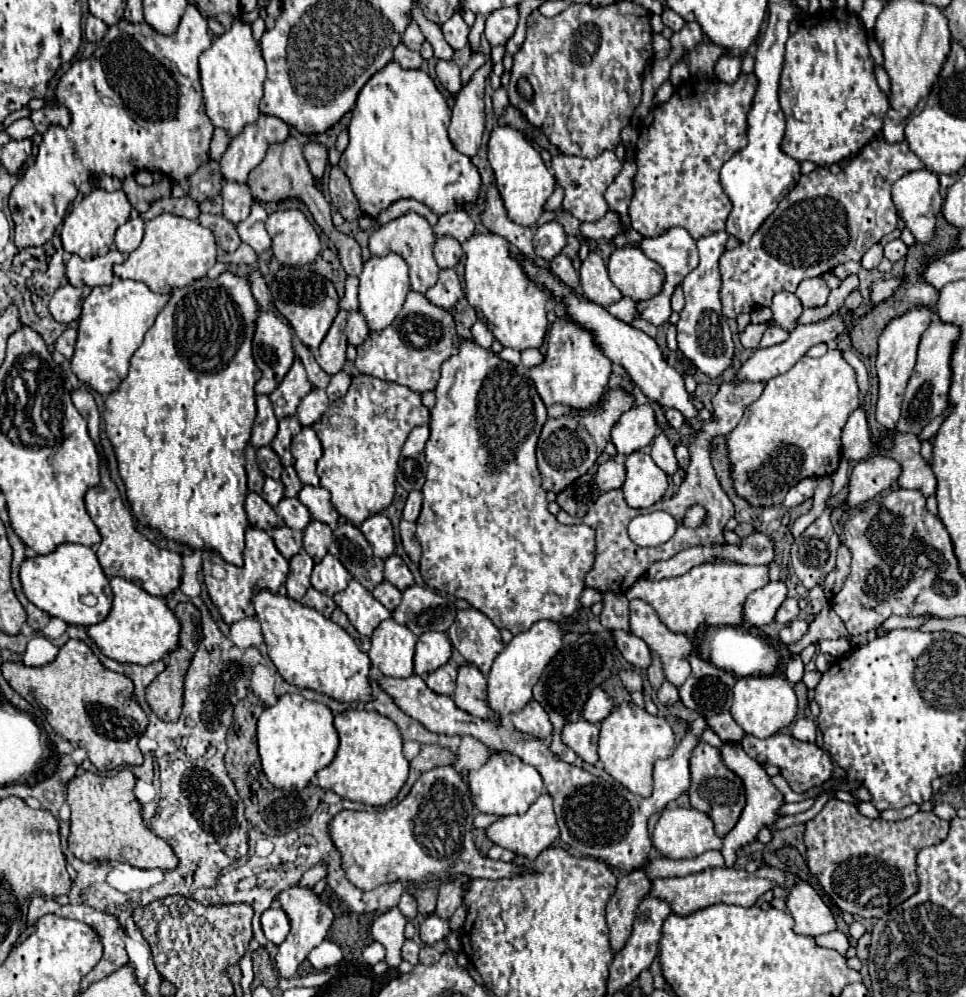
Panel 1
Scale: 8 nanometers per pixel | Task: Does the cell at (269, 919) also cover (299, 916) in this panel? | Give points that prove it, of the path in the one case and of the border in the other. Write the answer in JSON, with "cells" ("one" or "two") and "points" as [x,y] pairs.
{"cells":"two","points":[[276,903],[284,910],[285,915],[288,916],[290,927],[288,937],[284,940],[283,944],[277,947]]}

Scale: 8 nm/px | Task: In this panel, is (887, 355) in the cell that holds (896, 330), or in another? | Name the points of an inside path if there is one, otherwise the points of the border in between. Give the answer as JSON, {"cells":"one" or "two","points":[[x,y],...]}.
{"cells":"one","points":[[889,347]]}

